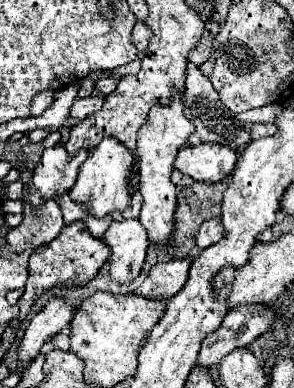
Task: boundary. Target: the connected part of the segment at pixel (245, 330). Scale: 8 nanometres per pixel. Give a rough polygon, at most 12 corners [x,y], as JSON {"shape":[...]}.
{"shape":[[240,306],[202,340],[210,368],[264,334],[278,308]]}

